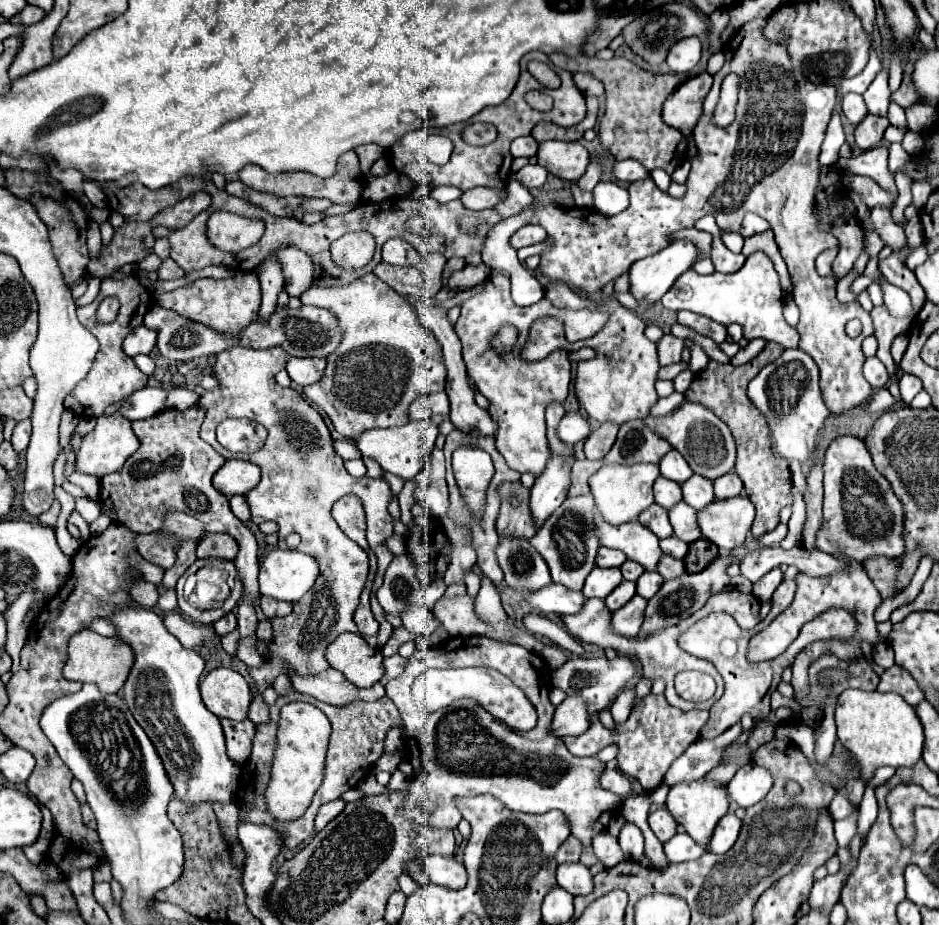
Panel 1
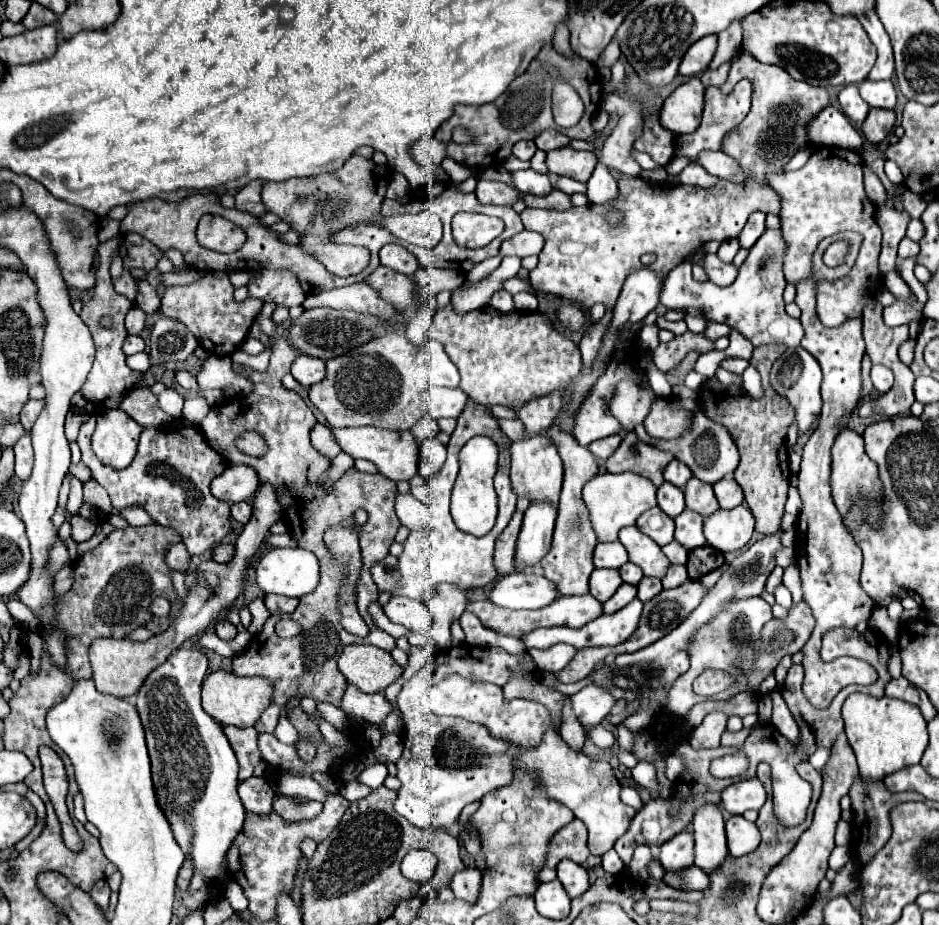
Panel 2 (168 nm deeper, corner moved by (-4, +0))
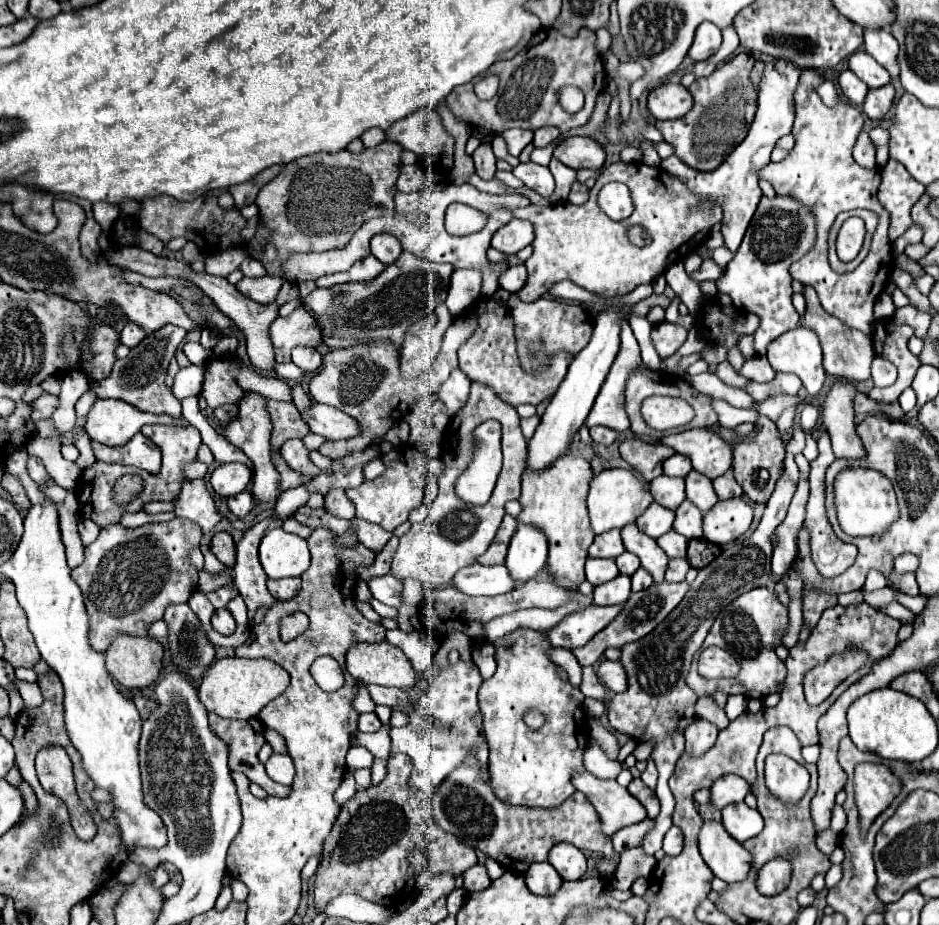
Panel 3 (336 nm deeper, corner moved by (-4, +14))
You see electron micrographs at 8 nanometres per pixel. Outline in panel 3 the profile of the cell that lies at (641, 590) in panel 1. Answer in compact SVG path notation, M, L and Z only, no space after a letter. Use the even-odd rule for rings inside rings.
M638 568L636 574L632 574L632 592L638 592L638 590L644 590L652 584L652 578L646 574L646 570Z

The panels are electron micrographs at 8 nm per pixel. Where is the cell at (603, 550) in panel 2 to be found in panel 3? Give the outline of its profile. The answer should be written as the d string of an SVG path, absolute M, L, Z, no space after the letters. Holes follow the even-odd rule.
M608 530L594 538L588 554L592 558L618 558L624 552L624 544L620 538L620 530Z

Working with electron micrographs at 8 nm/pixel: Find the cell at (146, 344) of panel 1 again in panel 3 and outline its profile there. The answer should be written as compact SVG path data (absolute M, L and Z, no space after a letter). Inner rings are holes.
M128 322L122 332L120 332L120 344L128 346L128 348L134 348L140 344L140 340L144 338L144 330L132 322Z

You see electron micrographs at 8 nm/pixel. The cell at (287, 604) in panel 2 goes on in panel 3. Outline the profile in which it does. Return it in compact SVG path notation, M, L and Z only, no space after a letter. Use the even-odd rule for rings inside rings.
M280 578L280 580L268 580L268 590L278 600L290 600L300 590L300 578Z

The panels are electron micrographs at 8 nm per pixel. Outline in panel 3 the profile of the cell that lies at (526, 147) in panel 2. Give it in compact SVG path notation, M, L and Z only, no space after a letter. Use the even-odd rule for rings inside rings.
M512 128L512 130L506 130L502 132L502 138L506 140L506 146L508 146L508 152L512 156L518 156L522 152L524 146L528 146L532 142L532 132L530 130L518 130L518 128Z

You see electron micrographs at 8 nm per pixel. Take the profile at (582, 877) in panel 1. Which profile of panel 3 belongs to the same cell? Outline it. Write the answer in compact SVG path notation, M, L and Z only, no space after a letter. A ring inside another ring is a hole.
M556 844L548 852L548 862L564 880L578 880L586 872L586 856L572 844Z

